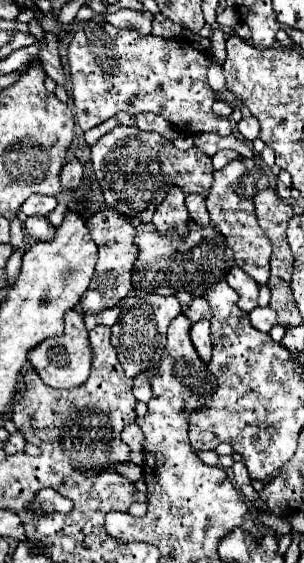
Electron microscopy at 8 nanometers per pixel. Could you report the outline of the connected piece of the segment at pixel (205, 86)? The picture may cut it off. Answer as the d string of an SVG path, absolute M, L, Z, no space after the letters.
M93 20L81 24L69 44L71 96L77 124L89 130L117 112L153 112L169 120L181 133L213 133L229 136L229 118L213 112L215 94L207 82L211 58L181 38L157 38L133 34L111 24L99 26Z

